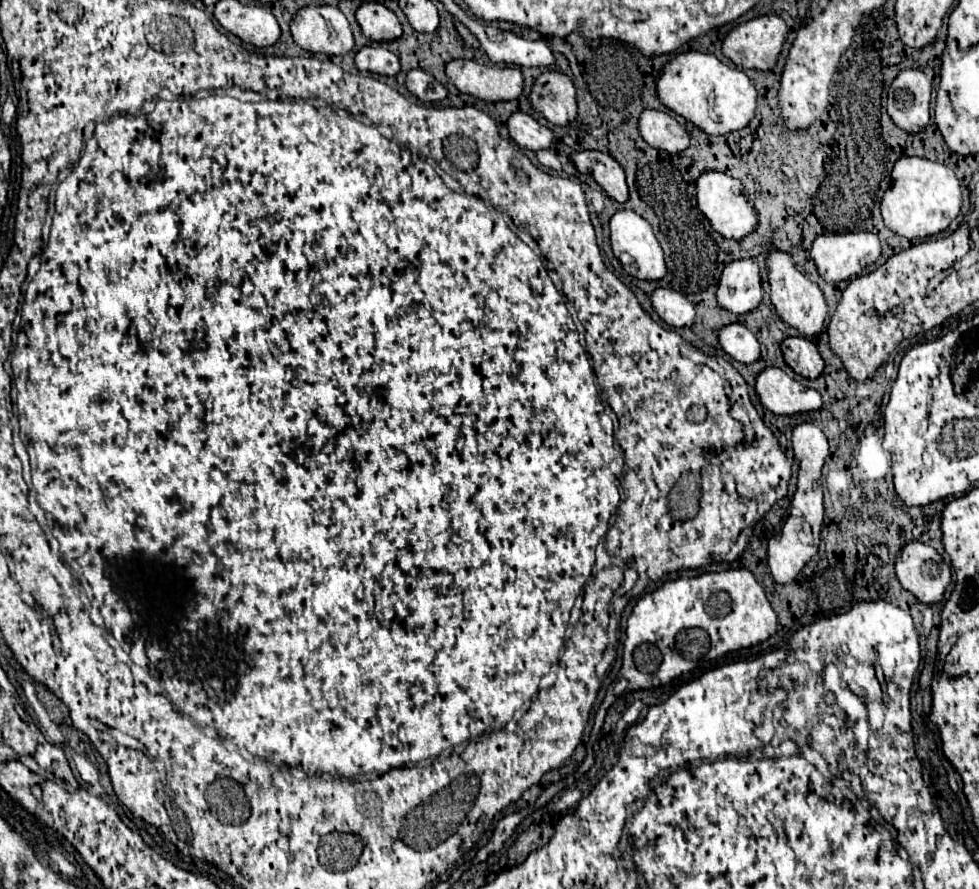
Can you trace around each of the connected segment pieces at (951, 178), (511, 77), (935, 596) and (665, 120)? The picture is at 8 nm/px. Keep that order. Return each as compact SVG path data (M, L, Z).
M899 157L891 171L891 187L881 199L881 215L885 225L907 239L925 239L947 229L949 223L961 211L961 187L953 169L921 159L921 157Z
M451 59L445 65L445 73L461 93L473 95L483 101L511 101L511 99L517 99L523 91L523 75L517 67L499 69L499 67L481 65L471 59Z
M911 541L897 553L895 575L907 591L927 605L939 603L951 581L951 569L943 557L921 541Z
M645 109L639 115L637 129L651 147L663 149L667 153L679 153L689 147L689 133L665 111Z

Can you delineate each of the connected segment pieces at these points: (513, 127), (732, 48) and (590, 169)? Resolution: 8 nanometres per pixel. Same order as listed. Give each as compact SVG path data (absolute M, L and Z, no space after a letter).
M513 113L507 119L507 129L511 139L523 147L523 149L547 149L553 145L553 133L539 125L531 115L527 113Z
M763 15L763 17L755 17L747 23L739 23L737 27L733 27L723 43L721 43L721 51L727 59L731 59L737 67L741 69L761 69L761 71L769 71L775 67L775 61L781 53L783 41L787 35L787 25L781 17L777 15Z
M591 149L573 151L571 161L579 169L579 173L591 175L611 199L619 203L627 201L629 193L625 183L625 171L609 153L591 151Z

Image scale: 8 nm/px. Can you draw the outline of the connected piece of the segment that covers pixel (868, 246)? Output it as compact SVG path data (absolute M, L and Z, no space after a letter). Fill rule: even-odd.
M831 233L819 235L811 245L811 259L815 261L817 273L825 281L845 281L861 275L867 265L875 263L881 255L881 243L873 233Z

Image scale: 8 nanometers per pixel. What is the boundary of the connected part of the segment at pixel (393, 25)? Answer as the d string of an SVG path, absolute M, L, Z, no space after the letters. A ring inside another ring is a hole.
M377 1L363 3L357 9L355 19L361 25L361 33L371 41L393 41L403 33L397 15Z

